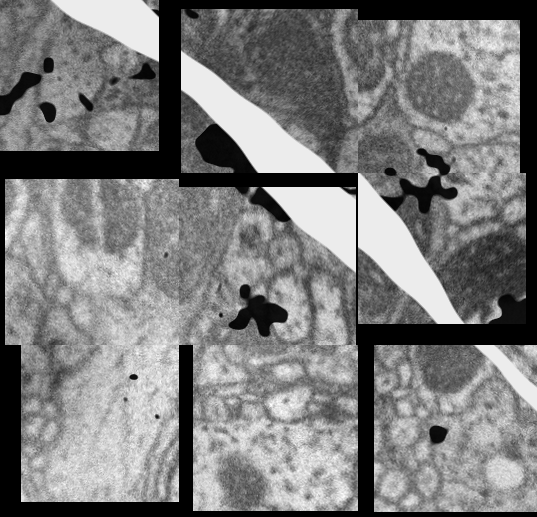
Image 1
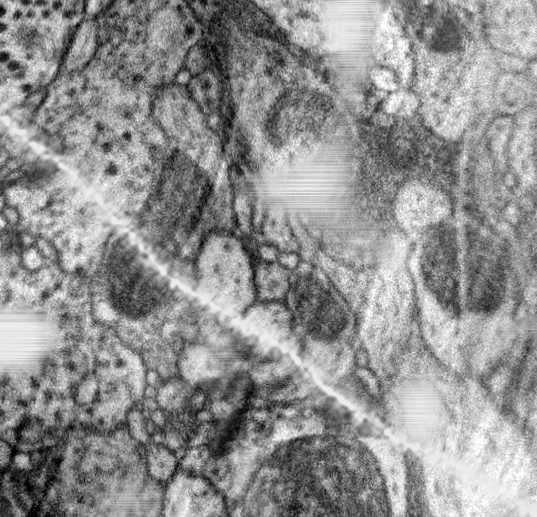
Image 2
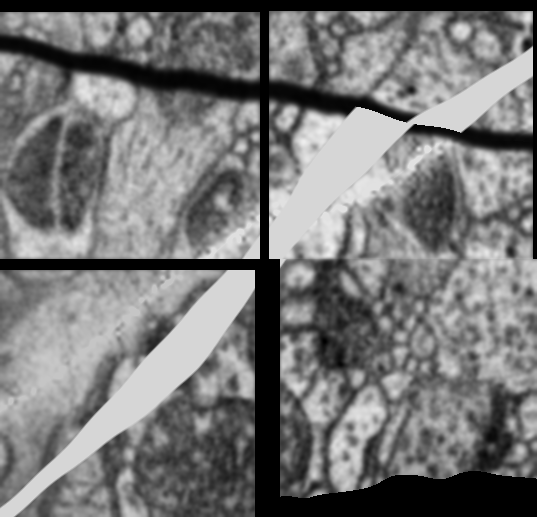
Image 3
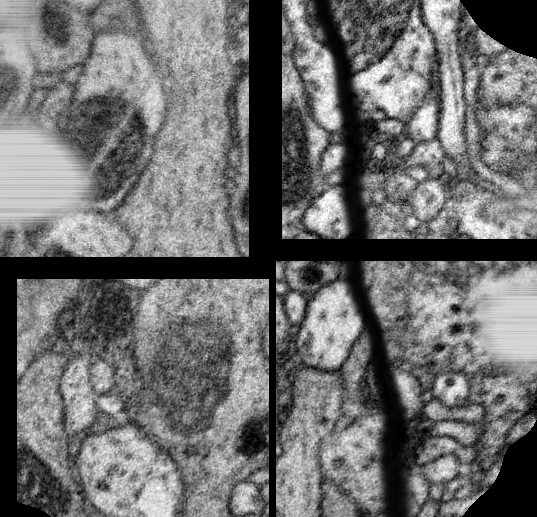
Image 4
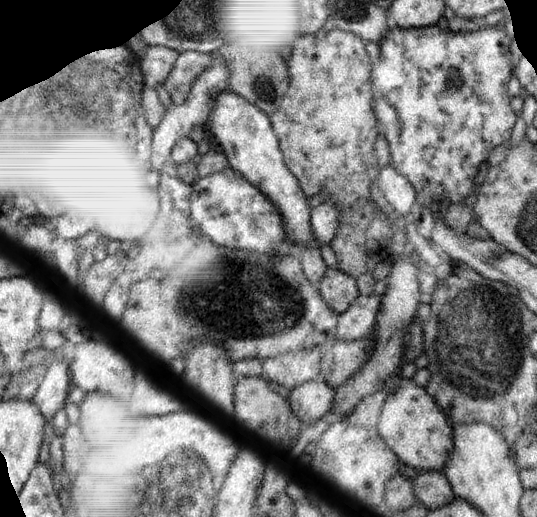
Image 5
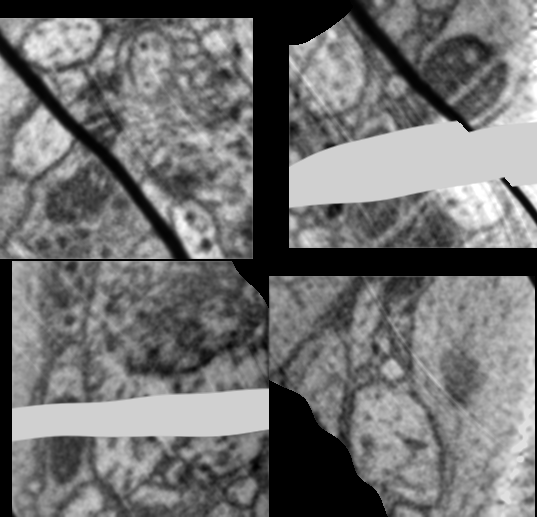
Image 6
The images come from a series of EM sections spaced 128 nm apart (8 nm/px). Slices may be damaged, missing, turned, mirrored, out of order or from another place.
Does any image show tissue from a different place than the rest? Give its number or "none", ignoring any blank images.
5

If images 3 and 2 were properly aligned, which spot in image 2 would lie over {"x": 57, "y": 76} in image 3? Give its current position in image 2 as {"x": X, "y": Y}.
{"x": 480, "y": 203}

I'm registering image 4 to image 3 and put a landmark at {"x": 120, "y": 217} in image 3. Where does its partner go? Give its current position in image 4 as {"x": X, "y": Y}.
{"x": 172, "y": 167}

